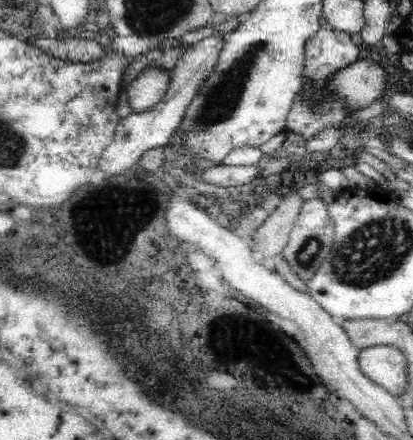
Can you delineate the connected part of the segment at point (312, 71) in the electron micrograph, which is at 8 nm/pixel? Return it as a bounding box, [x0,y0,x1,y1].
[303,29,363,88]

